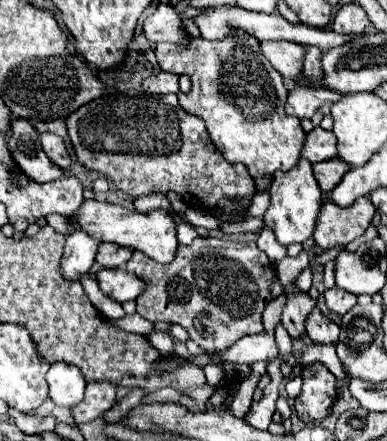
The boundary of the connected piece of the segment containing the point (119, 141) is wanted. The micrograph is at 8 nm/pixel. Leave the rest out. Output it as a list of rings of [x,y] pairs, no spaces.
[[[107,94],[107,96],[91,100],[83,108],[79,108],[75,114],[67,116],[65,126],[67,126],[67,134],[71,138],[79,164],[85,166],[87,170],[95,170],[111,178],[115,186],[123,190],[125,194],[129,194],[131,198],[139,198],[151,192],[165,194],[173,190],[179,196],[185,196],[183,198],[185,204],[193,208],[241,212],[251,204],[255,186],[253,186],[251,176],[247,176],[247,168],[243,168],[243,164],[229,164],[227,160],[223,160],[221,152],[211,144],[207,130],[203,128],[203,122],[197,116],[183,112],[183,108],[179,108],[177,104],[175,94],[163,94],[163,96]]]

